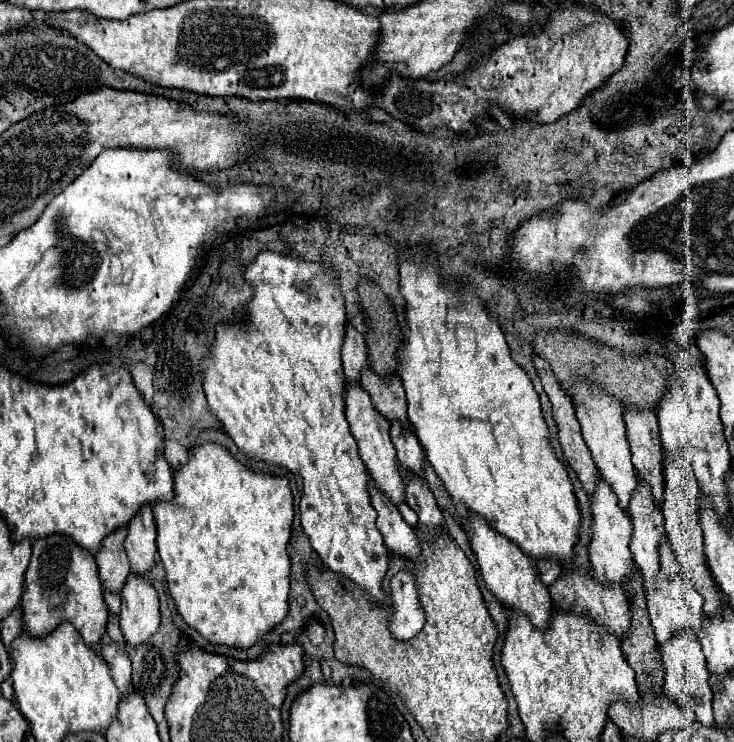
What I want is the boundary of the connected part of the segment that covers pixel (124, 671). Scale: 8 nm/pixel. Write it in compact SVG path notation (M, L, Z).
M102 642L100 644L100 656L106 660L122 698L126 698L132 692L132 684L130 684L132 666L130 666L128 654L124 650L126 650L124 646L116 646L114 642L108 642L108 644Z

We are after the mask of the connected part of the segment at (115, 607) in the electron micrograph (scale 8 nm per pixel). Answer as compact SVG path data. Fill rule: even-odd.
M104 591L104 599L108 606L110 613L113 613L117 618L121 610L121 598L119 594L114 594L112 592Z

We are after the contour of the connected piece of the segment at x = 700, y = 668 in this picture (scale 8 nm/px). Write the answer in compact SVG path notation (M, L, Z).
M680 632L676 634L672 640L668 640L666 644L658 646L660 654L662 654L662 664L664 664L664 694L670 698L672 704L678 706L688 706L694 714L696 720L704 726L714 726L714 718L712 718L712 688L708 684L708 670L706 670L706 660L700 648L700 642L696 638L694 632Z

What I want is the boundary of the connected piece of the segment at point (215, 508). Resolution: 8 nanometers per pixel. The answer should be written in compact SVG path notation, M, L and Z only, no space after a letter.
M220 444L190 450L188 464L174 472L174 500L154 506L158 554L166 570L168 592L182 620L210 644L248 650L288 616L290 558L288 544L294 500L286 478L256 474L236 462Z

